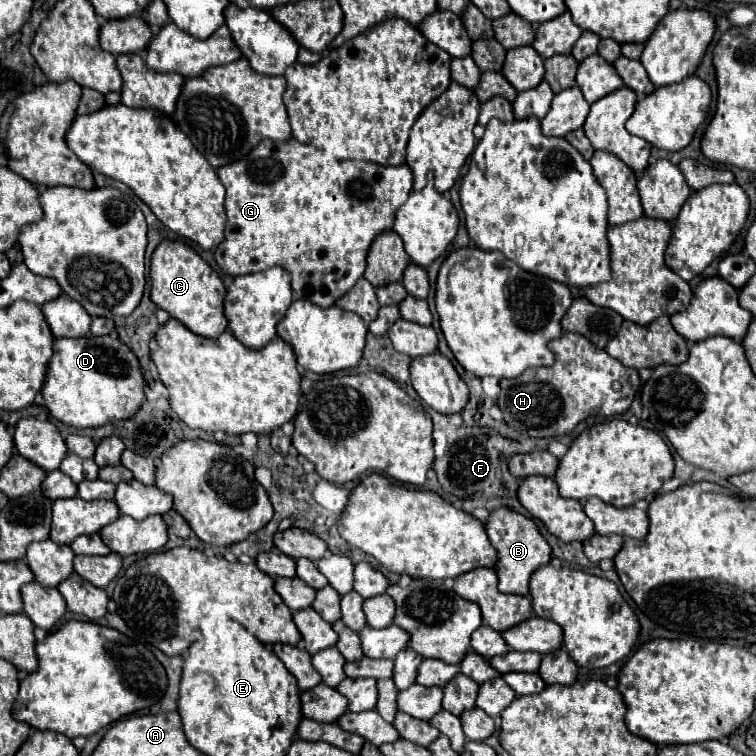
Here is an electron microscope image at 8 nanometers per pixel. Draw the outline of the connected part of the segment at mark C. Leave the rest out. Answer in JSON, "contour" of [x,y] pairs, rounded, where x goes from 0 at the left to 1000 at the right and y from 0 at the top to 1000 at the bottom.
{"contour":[[[213,319],[197,351],[200,369],[200,398],[218,409],[229,422],[242,427],[250,438],[266,446],[287,446],[298,438],[298,417],[295,417],[295,393],[298,377],[287,358],[282,358],[250,324],[239,319]]]}

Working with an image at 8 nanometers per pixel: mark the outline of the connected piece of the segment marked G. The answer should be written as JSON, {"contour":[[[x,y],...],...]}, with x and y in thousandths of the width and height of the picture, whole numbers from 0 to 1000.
{"contour":[[[348,184],[335,200],[329,200],[329,205],[324,205],[324,210],[316,210],[313,216],[303,216],[298,221],[287,224],[287,231],[292,237],[292,242],[300,250],[300,261],[298,261],[298,282],[300,282],[300,295],[298,295],[298,316],[282,329],[282,340],[287,345],[287,351],[306,366],[316,366],[316,364],[327,364],[327,361],[340,361],[340,358],[351,358],[361,351],[377,353],[385,364],[385,380],[388,380],[388,396],[406,396],[422,406],[438,406],[443,396],[448,396],[454,388],[462,385],[462,380],[470,377],[470,372],[480,364],[483,358],[483,343],[485,343],[485,329],[491,324],[491,319],[499,313],[499,308],[517,303],[520,292],[522,292],[522,276],[536,269],[536,263],[541,261],[544,250],[546,250],[546,231],[544,224],[538,218],[528,218],[528,221],[509,221],[509,218],[499,218],[499,216],[483,216],[483,213],[448,213],[438,205],[430,205],[427,200],[411,194],[411,192],[401,192],[390,184],[380,184],[377,189],[366,189],[361,184]]]}

